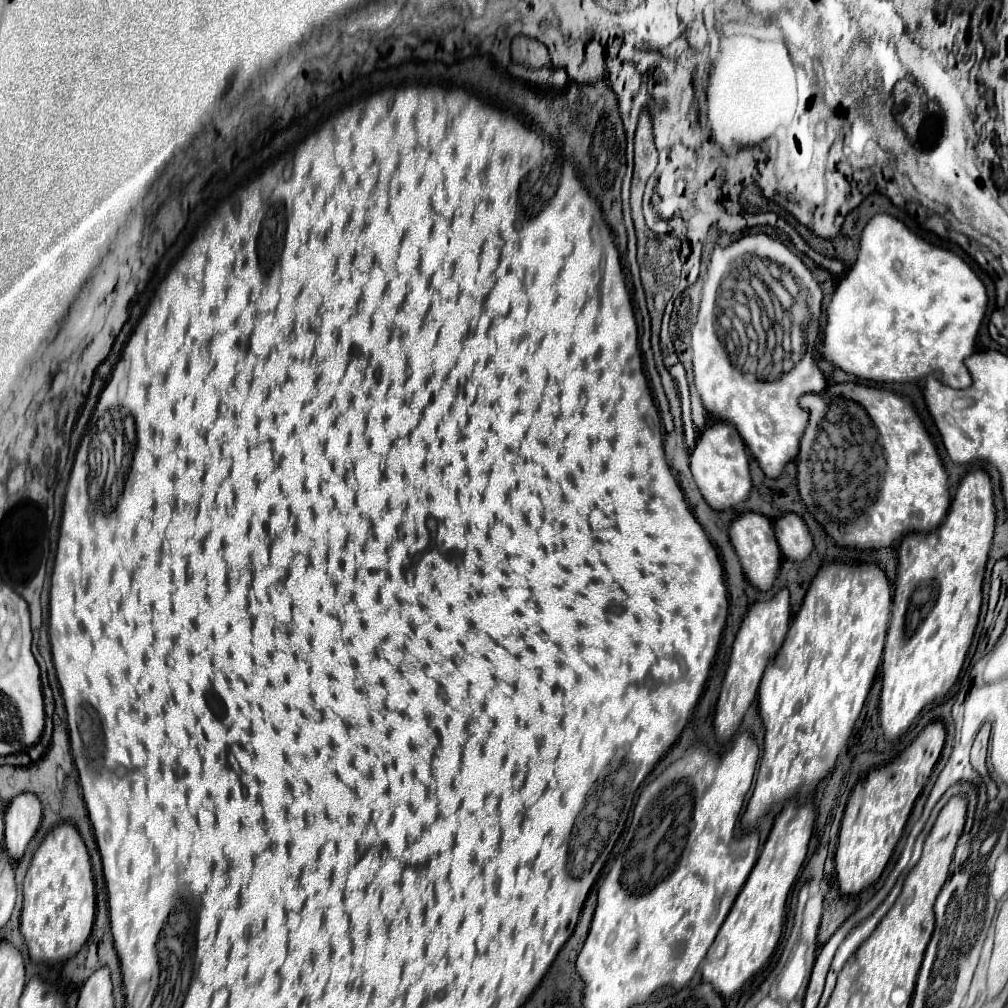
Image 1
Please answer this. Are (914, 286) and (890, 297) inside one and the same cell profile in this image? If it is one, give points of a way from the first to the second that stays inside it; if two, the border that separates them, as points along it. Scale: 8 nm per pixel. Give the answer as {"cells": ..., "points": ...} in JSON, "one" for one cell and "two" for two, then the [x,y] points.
{"cells":"one","points":[[902,296]]}

